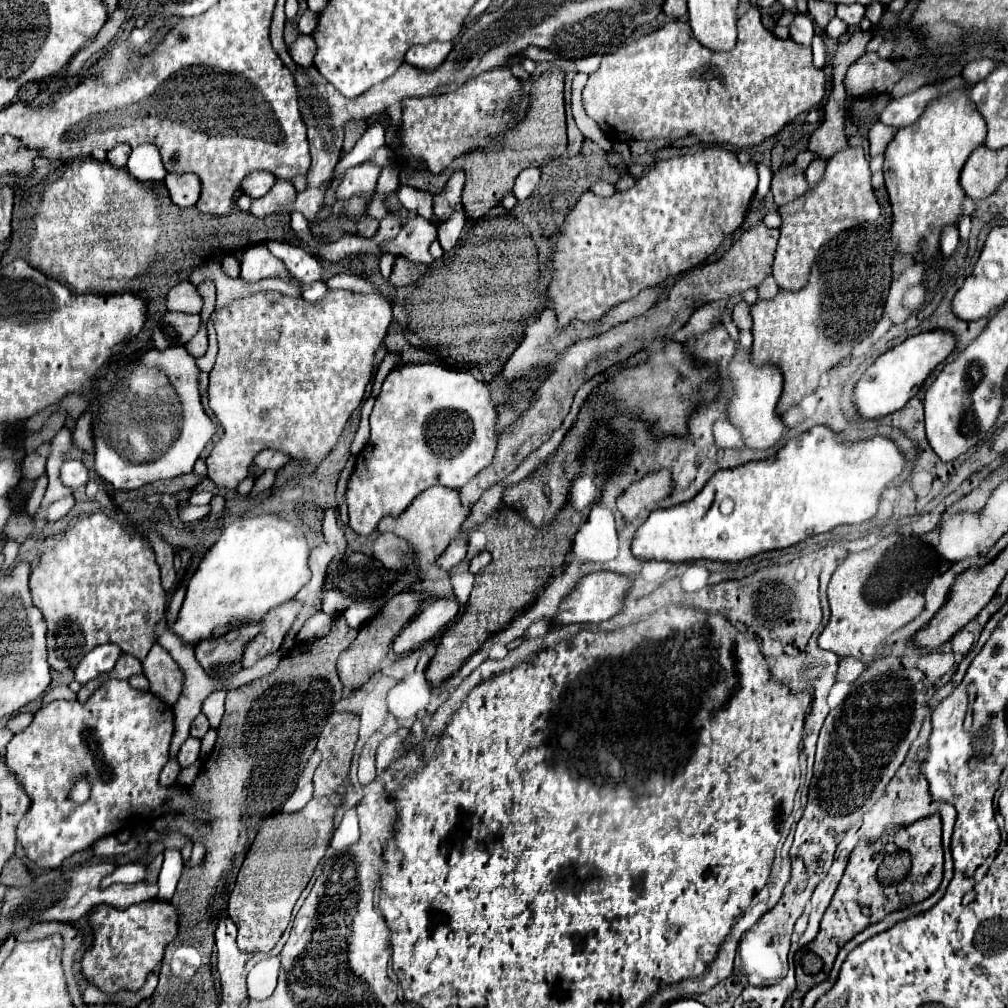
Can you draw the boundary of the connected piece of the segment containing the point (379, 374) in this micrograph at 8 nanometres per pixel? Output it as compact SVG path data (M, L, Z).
M387 352L387 356L383 358L383 362L379 364L373 379L372 393L375 397L379 395L385 376L395 368L395 364L399 362L399 356L393 352Z

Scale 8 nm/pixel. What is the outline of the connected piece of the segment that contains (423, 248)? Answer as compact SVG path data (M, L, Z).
M411 216L403 224L395 240L387 242L383 248L391 254L401 254L407 260L417 260L431 266L435 260L429 254L429 244L437 238L437 226L421 216Z

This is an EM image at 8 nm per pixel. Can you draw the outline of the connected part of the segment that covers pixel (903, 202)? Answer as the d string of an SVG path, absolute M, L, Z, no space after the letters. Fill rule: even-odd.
M957 90L951 96L943 96L927 106L923 116L901 130L897 130L895 138L889 142L885 152L885 186L889 192L889 202L893 208L893 224L891 224L891 238L893 250L899 254L913 256L915 262L927 264L939 256L939 240L941 232L947 224L959 224L963 216L963 200L965 192L959 184L959 174L963 164L967 162L969 154L985 142L987 126L979 110L973 102L969 102L965 90Z

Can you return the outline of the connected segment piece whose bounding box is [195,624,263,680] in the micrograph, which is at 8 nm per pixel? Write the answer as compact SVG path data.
M245 624L227 632L225 636L199 642L195 646L197 662L211 678L229 680L243 668L241 666L243 650L247 642L251 642L251 638L255 638L261 632L261 626L263 624Z

